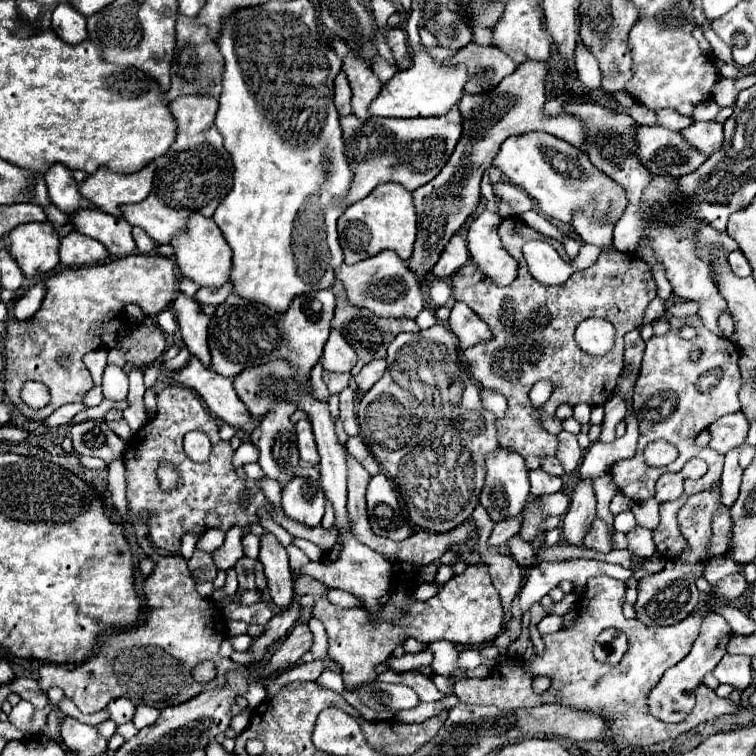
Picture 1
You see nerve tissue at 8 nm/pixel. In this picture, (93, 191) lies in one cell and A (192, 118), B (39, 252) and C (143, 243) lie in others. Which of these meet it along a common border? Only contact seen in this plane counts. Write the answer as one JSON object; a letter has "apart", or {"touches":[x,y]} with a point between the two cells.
{"A":{"touches":[146,196]},"B":"apart","C":"apart"}

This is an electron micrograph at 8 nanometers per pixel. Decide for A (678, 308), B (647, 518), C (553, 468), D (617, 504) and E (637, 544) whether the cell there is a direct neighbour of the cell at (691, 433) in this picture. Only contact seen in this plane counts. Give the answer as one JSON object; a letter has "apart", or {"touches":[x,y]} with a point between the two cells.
{"A":{"touches":[680,316]},"B":{"touches":[659,517]},"C":"apart","D":{"touches":[627,497]},"E":{"touches":[653,541]}}

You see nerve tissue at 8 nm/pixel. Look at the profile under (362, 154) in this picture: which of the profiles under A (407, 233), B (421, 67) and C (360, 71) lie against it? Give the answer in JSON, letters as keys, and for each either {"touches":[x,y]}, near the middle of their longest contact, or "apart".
{"A":{"touches":[376,187]},"B":{"touches":[415,117]},"C":{"touches":[359,117]}}

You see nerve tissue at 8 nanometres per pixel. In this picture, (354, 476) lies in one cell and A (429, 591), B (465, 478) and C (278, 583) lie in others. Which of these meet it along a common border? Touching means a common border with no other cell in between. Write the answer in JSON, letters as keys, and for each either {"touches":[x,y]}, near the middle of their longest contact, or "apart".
{"A":{"touches":[424,600]},"B":{"touches":[443,532]},"C":{"touches":[292,586]}}

